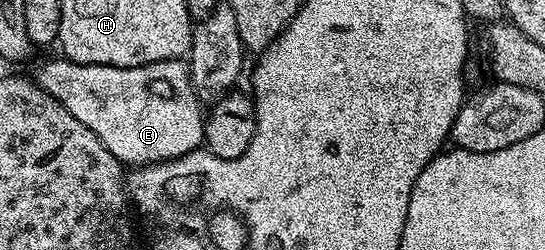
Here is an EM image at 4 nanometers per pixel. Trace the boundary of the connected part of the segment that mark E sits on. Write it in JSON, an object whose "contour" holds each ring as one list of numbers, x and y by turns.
{"contour":[[64,56,49,58,37,66,35,80,79,124,87,124,95,136,129,168,166,162,202,149,205,118,202,103,193,93,193,81,184,61,172,58,131,68,84,66]]}

